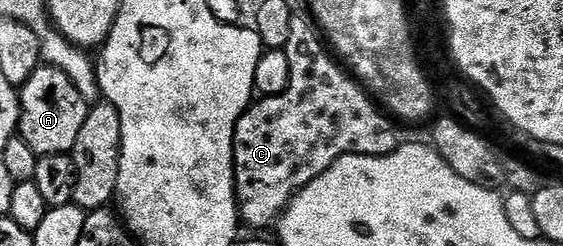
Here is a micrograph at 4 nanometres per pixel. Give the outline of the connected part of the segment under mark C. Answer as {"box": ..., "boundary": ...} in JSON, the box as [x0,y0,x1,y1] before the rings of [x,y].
{"box":[234,16,400,230],"boundary":[[[295,16],[292,20],[292,33],[288,36],[285,49],[290,69],[288,88],[271,98],[259,97],[242,113],[234,129],[234,195],[238,201],[238,217],[245,225],[247,222],[258,230],[265,226],[273,227],[290,207],[290,201],[298,195],[299,190],[328,172],[328,168],[332,168],[338,158],[346,154],[388,156],[400,145],[398,134],[394,131],[395,123],[375,105],[371,95],[335,61],[311,19],[306,18]]]}

